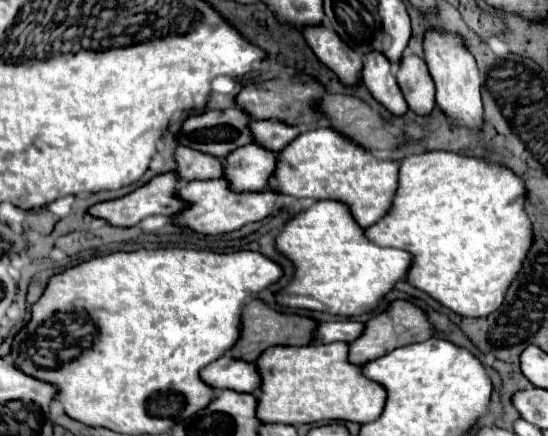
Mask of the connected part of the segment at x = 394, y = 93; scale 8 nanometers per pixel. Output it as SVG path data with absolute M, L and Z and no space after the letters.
M377 49L365 55L361 79L365 87L373 93L373 97L383 103L393 115L403 115L407 111L407 101L395 81L393 65Z

